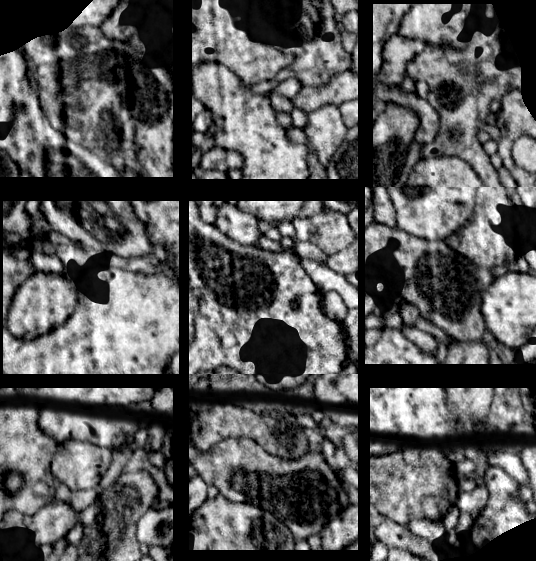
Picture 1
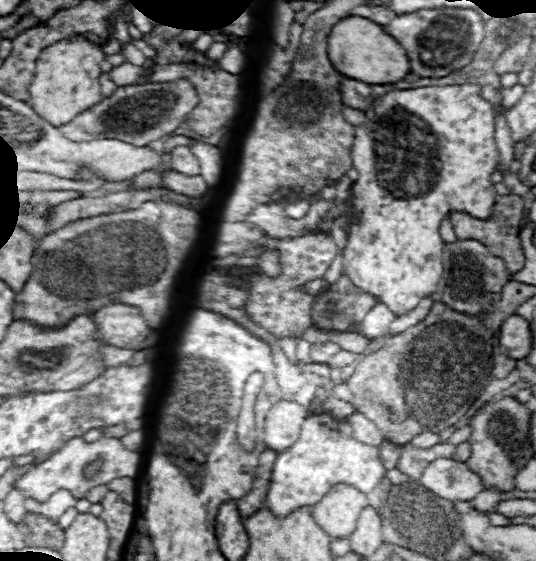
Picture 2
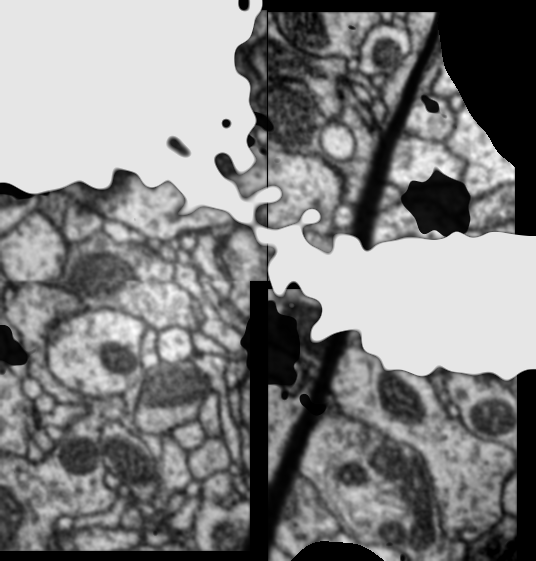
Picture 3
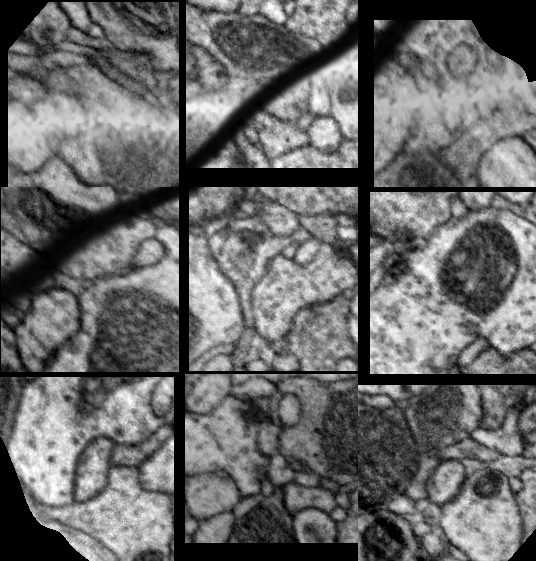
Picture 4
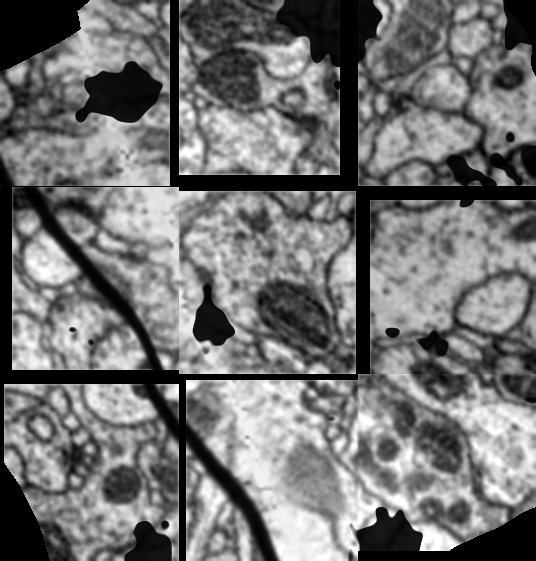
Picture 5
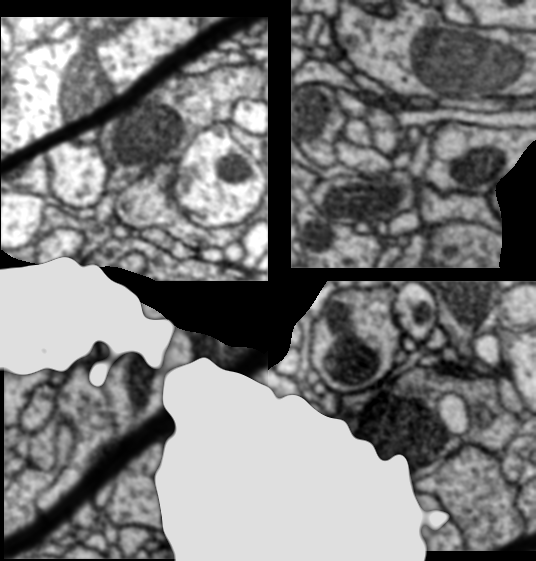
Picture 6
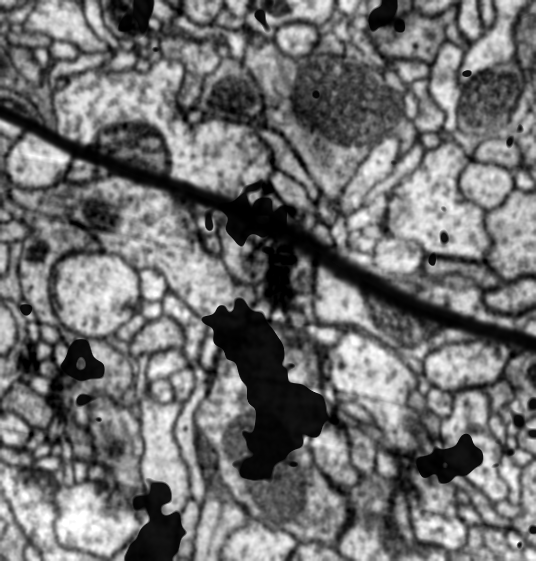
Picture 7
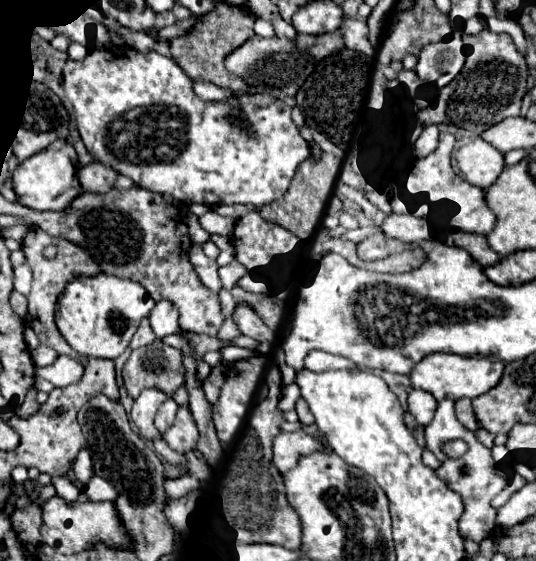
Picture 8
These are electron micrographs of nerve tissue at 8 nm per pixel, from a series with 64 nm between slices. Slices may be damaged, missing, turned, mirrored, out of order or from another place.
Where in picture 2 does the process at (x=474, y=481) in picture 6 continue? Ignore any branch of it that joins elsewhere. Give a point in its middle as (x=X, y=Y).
(x=340, y=306)

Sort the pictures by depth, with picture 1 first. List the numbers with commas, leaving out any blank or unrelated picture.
1, 5, 3, 6, 8, 4, 2, 7

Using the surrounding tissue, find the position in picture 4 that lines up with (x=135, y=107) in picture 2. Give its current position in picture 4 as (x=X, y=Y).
(x=257, y=41)

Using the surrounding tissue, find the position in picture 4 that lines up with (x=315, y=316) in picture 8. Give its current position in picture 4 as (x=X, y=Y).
(x=193, y=284)

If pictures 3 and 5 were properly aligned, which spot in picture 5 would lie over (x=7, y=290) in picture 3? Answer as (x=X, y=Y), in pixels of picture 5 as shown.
(x=49, y=312)

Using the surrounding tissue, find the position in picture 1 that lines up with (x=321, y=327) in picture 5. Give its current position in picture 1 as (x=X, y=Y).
(x=208, y=265)

